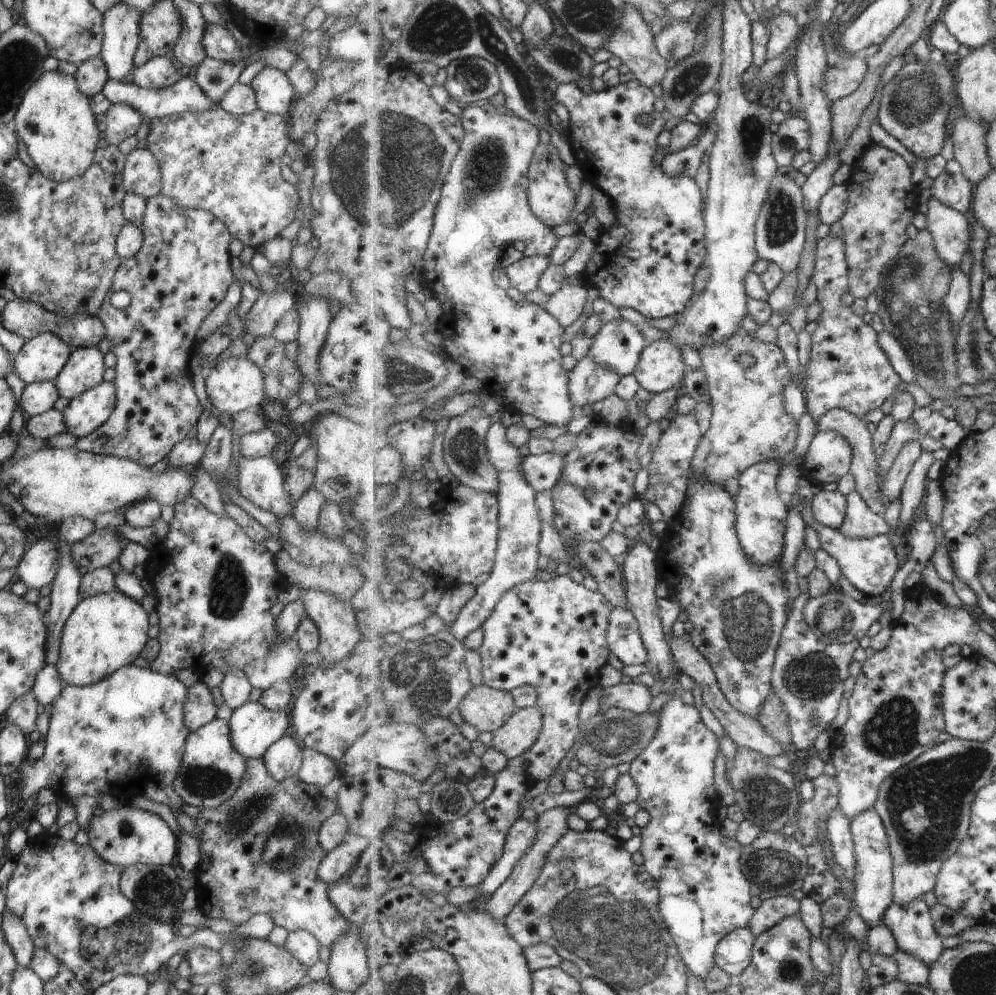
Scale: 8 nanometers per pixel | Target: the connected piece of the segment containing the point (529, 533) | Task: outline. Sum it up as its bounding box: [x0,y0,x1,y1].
[453,422,542,640]

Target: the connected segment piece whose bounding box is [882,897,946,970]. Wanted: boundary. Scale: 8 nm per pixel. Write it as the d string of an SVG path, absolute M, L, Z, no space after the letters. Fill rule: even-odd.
M922 897L906 905L894 902L886 910L882 924L893 931L902 951L923 959L928 964L928 970L946 949L945 938L935 928L932 908Z

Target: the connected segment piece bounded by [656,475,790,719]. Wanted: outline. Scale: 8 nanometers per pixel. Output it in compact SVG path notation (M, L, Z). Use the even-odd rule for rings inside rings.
M699 475L690 476L690 488L688 489L688 497L684 507L681 510L681 515L674 518L669 524L665 534L661 537L661 545L656 551L656 567L659 571L660 580L666 583L671 588L672 598L678 600L682 611L686 614L687 619L693 624L690 632L690 641L697 647L697 650L709 661L713 672L715 672L720 687L727 697L727 700L740 710L743 714L752 716L758 719L763 705L766 703L767 697L770 696L772 686L772 677L779 643L782 640L783 629L786 628L786 622L790 617L787 612L789 609L789 592L787 591L784 581L784 570L781 566L781 560L770 562L768 565L758 565L754 563L746 554L746 550L742 545L742 540L739 538L736 514L736 502L734 497L731 497L724 485L708 481L705 477Z

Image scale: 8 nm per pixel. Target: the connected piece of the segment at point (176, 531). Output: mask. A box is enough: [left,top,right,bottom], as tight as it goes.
[143,494,321,690]

